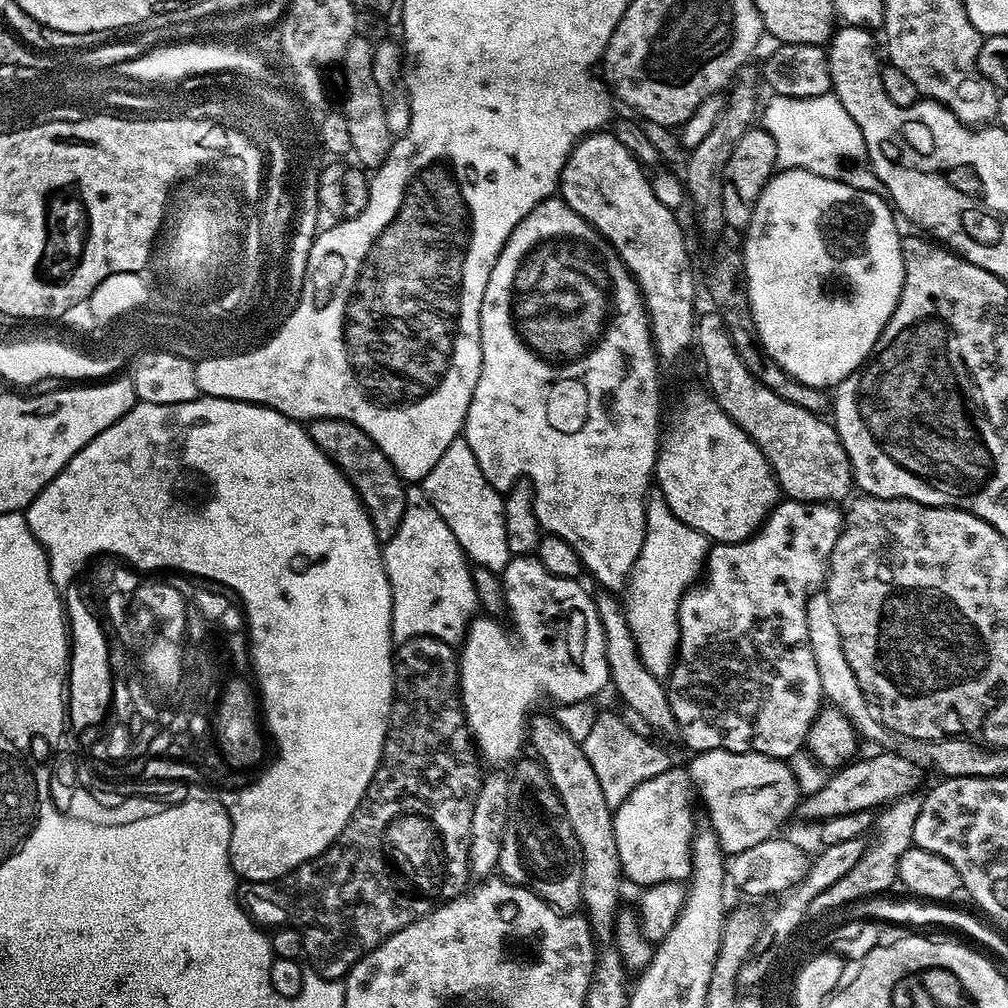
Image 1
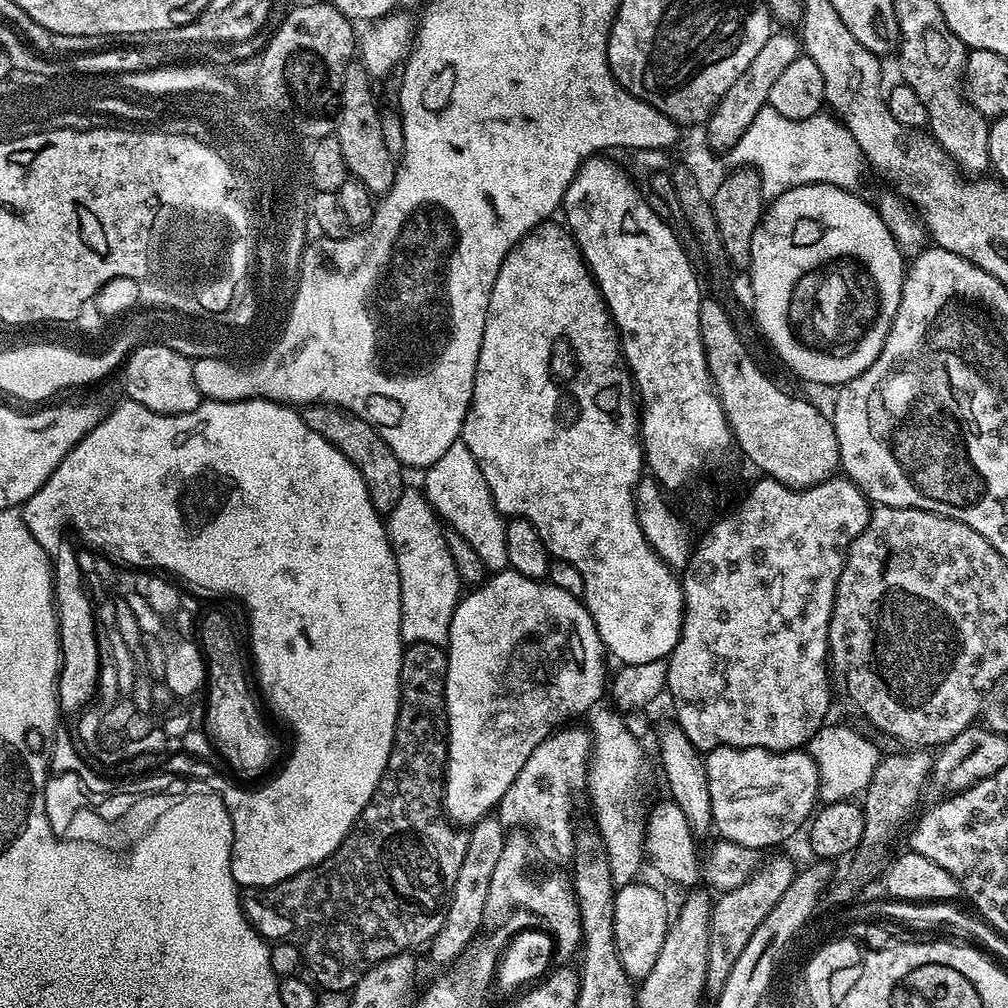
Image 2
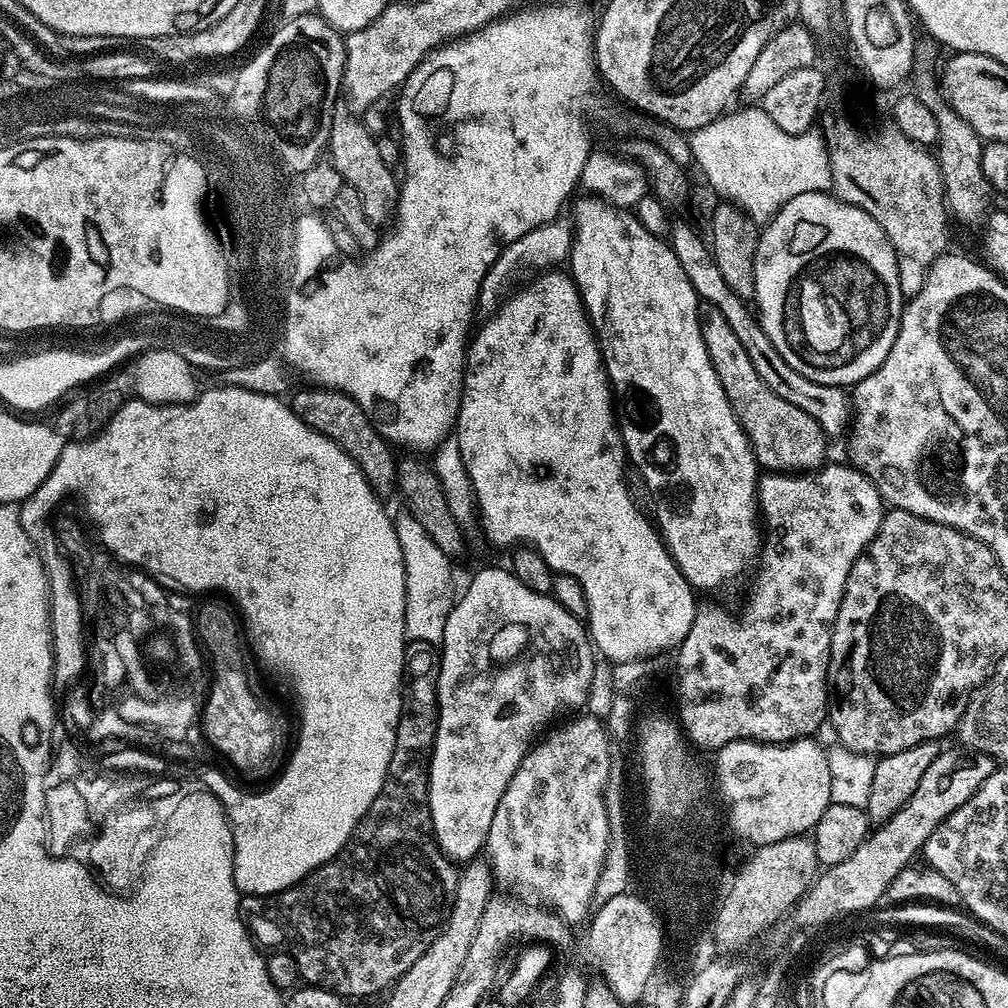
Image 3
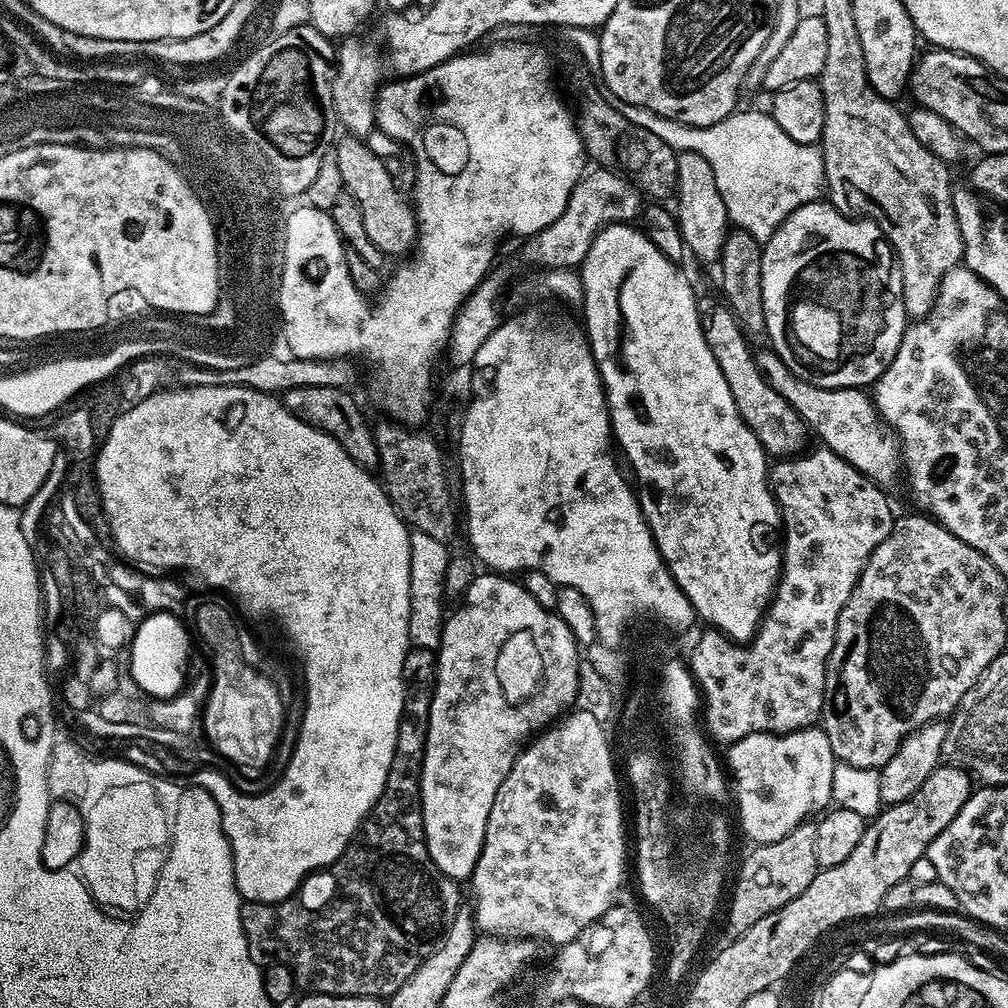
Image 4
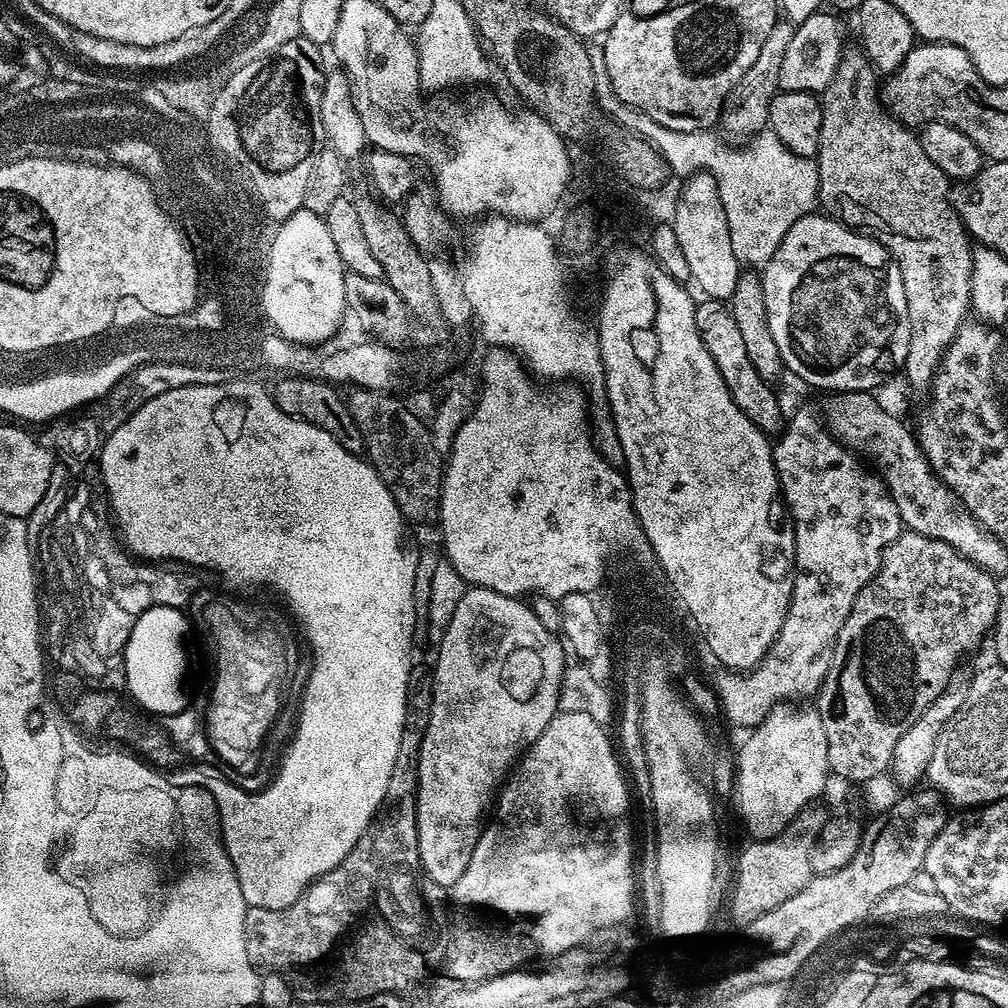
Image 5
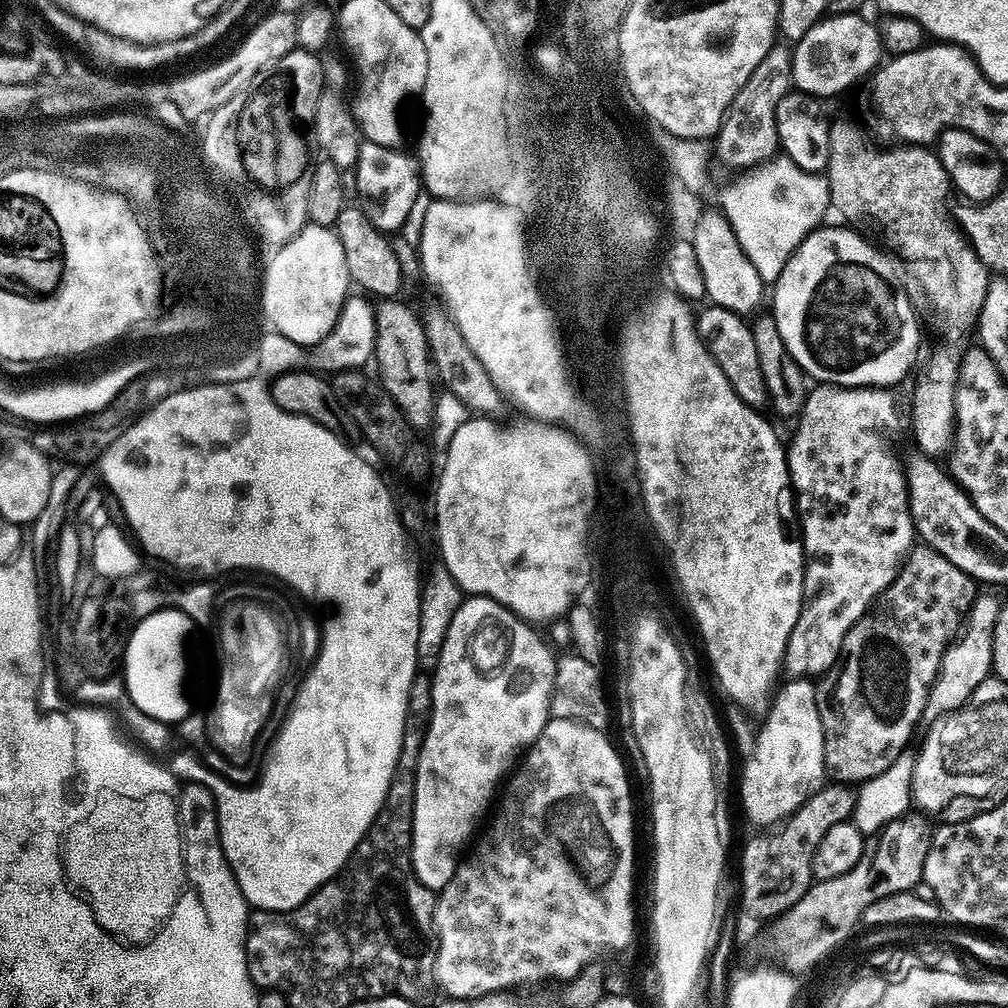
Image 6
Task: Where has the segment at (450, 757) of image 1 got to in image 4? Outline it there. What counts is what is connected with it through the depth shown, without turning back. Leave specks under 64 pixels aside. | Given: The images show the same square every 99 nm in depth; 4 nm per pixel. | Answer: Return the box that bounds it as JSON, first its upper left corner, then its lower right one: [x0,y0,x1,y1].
[240,647,461,998]

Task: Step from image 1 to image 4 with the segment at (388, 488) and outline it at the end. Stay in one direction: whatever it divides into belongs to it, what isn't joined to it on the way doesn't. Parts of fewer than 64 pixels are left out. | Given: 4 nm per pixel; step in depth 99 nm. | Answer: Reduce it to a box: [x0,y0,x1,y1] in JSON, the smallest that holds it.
[282,386,379,470]

